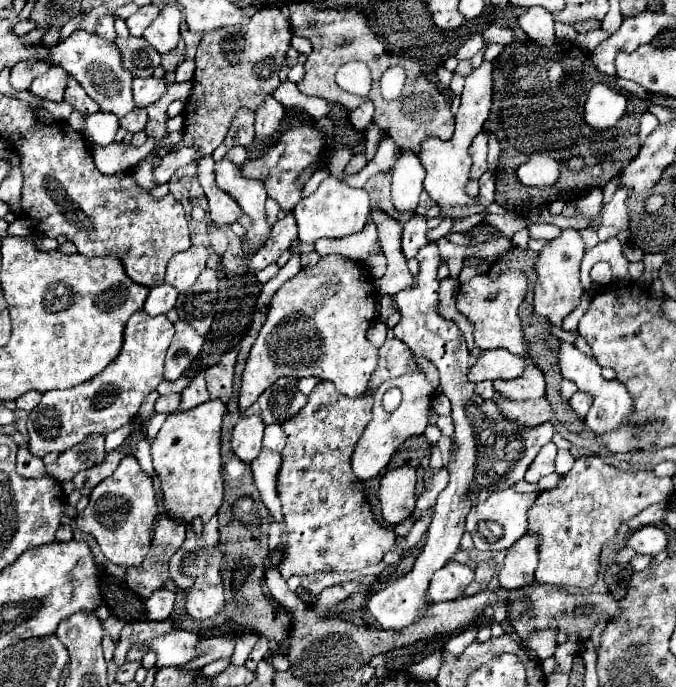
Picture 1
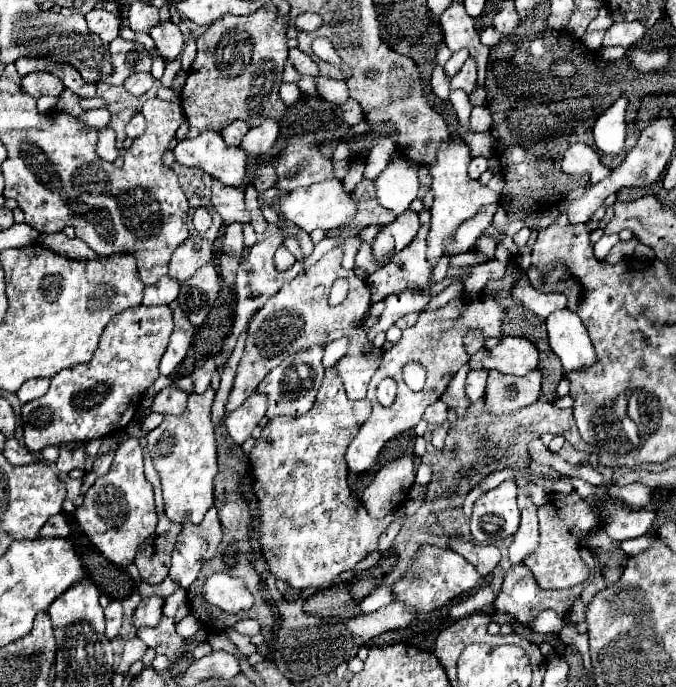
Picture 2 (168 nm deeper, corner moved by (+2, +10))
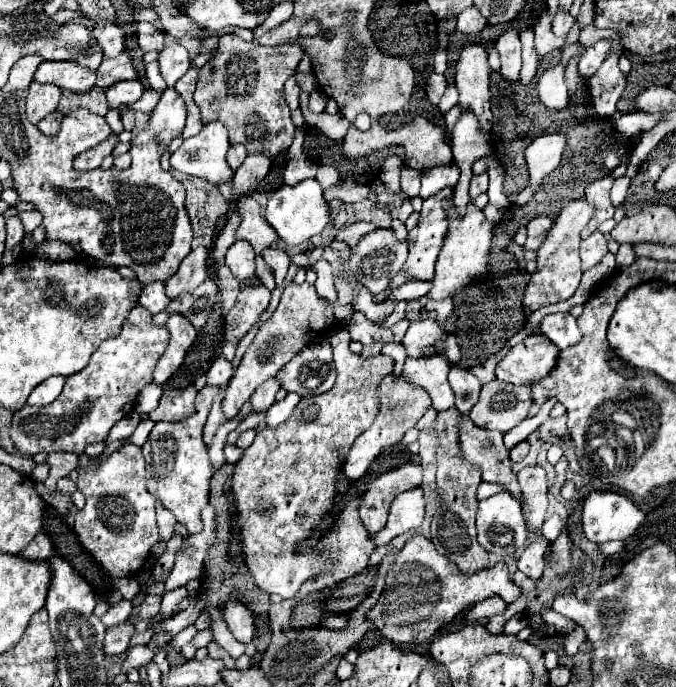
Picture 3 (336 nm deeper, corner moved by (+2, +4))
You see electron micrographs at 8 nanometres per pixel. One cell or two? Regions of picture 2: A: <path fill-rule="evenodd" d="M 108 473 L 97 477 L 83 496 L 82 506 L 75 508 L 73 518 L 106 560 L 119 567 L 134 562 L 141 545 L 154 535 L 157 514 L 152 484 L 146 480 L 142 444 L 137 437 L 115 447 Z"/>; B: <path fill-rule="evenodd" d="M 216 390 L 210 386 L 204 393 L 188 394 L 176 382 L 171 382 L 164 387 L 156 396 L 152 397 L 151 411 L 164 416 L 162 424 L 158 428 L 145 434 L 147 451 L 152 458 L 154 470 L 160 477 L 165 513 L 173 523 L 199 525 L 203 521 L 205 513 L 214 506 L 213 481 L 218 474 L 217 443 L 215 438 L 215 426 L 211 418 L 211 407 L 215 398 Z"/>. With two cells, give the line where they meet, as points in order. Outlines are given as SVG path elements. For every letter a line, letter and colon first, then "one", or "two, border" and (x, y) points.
A: one
B: two, border (189, 395), (185, 409), (182, 412), (179, 414), (168, 413), (163, 415)

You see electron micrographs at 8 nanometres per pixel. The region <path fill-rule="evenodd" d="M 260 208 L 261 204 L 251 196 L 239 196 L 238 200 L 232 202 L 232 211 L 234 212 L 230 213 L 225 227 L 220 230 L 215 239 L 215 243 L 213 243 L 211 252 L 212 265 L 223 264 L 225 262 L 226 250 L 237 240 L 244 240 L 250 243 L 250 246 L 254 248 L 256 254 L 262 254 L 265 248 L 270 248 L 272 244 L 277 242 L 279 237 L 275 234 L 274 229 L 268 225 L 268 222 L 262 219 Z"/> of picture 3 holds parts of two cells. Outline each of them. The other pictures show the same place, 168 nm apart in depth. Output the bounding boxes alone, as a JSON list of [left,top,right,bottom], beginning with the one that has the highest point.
[[232,196,279,254],[211,212,239,265]]

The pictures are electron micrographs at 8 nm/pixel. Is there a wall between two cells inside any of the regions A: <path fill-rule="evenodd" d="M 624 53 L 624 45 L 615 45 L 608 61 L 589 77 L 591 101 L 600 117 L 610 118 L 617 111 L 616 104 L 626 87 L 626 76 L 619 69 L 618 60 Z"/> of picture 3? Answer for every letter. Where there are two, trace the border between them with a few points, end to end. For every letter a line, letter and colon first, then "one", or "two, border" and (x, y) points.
A: one

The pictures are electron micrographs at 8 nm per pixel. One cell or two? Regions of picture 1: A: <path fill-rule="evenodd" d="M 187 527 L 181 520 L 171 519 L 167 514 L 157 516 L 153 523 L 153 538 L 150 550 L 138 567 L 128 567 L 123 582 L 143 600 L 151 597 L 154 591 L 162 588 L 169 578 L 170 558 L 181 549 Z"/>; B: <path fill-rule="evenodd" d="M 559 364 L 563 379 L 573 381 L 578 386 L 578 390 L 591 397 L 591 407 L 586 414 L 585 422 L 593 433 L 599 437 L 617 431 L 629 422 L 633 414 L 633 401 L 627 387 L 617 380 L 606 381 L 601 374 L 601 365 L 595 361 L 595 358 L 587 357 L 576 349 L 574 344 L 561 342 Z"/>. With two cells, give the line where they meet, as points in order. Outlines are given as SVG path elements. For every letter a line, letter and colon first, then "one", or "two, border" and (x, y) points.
A: one
B: one

